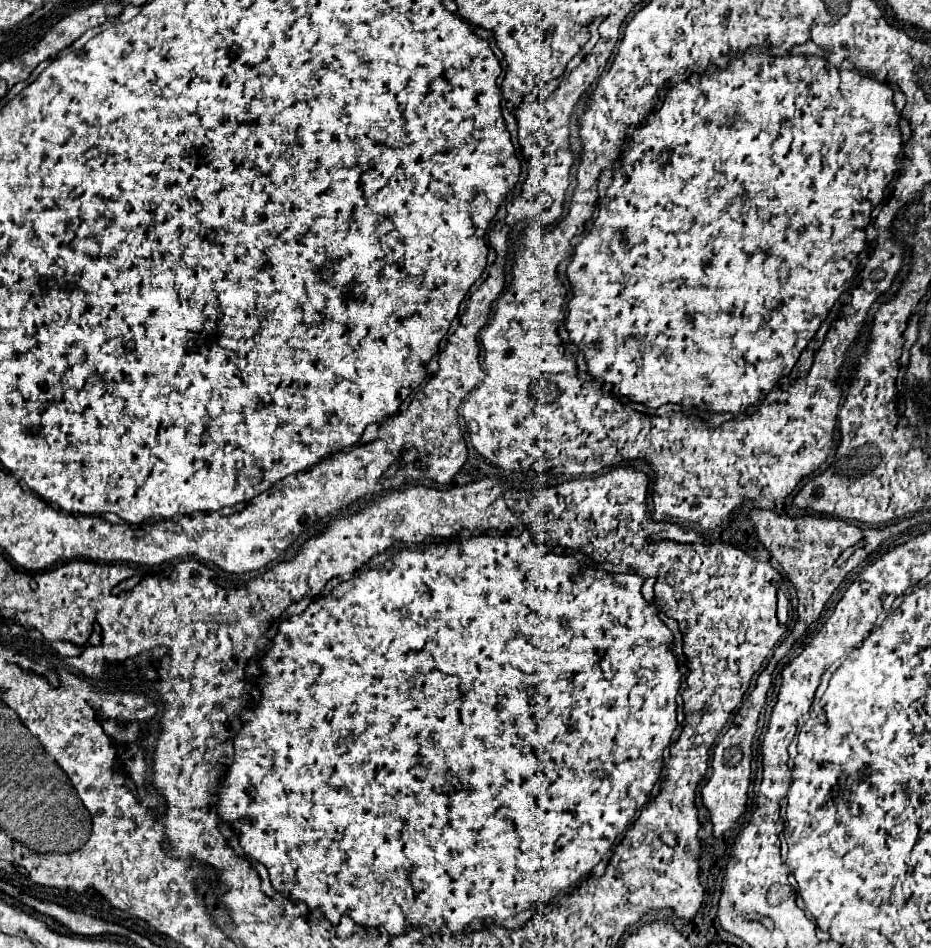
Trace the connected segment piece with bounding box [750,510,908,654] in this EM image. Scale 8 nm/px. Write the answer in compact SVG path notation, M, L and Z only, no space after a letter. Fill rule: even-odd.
M752 510L750 520L754 522L754 526L758 530L760 542L780 562L788 580L796 588L798 619L790 635L779 647L779 650L784 650L785 654L805 633L808 626L814 620L818 620L820 612L824 610L826 600L832 596L832 592L838 588L838 584L846 578L846 574L854 566L864 562L868 558L868 554L872 554L880 546L882 540L908 528L908 520L904 520L902 528L896 528L898 524L888 526L888 528L858 528L858 526L852 526L838 518L818 518L818 516L788 518L788 516L774 514L770 510ZM834 538L846 538L846 544L840 542L840 546L832 546L830 540L834 540ZM848 540L852 540L852 542L848 542Z

